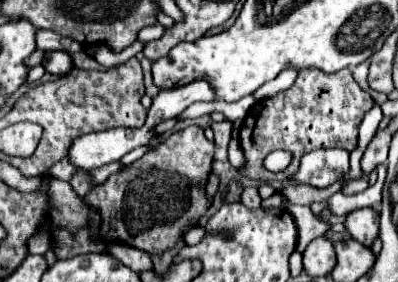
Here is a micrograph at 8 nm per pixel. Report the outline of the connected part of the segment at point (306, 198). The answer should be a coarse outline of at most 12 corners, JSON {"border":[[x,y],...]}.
{"border":[[346,183],[328,189],[310,185],[286,185],[278,193],[288,205],[306,205],[326,201]]}

